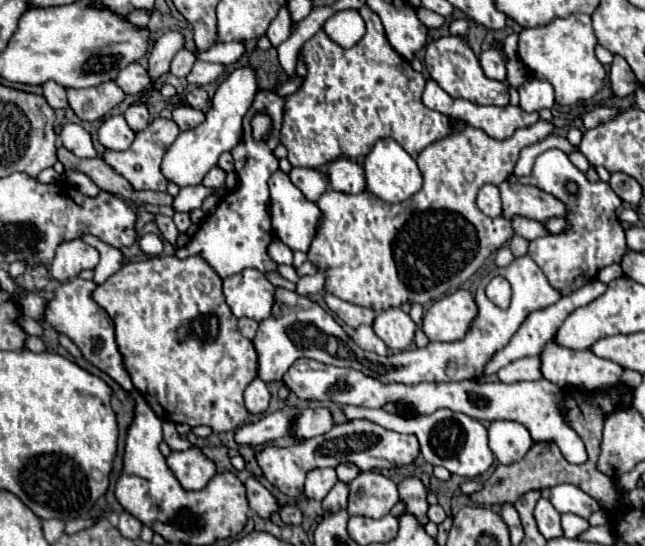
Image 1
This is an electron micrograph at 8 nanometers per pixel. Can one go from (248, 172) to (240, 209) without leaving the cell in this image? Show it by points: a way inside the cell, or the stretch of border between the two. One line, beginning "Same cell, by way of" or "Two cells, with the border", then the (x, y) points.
Same cell, by way of (248, 204)

